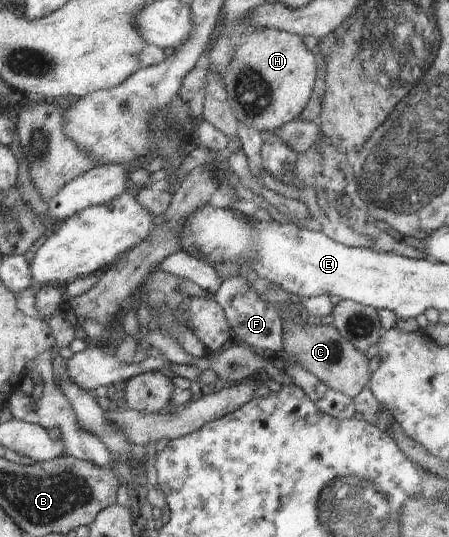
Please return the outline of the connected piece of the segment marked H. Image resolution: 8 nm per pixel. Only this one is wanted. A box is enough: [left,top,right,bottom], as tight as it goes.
[224,28,318,133]

